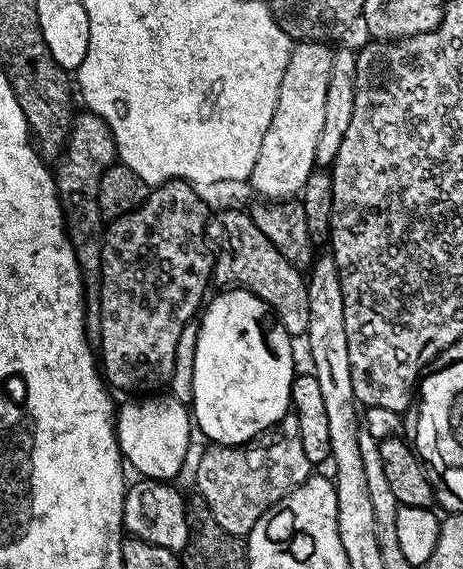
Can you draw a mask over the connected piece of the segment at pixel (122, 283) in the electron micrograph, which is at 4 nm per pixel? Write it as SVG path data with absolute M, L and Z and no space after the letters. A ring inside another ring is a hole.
M164 181L163 184L150 188L145 202L138 209L122 217L114 217L104 226L101 238L101 335L99 338L101 349L99 345L99 357L106 384L114 390L117 388L121 391L131 391L130 393L153 393L160 390L157 389L159 387L164 388L174 373L175 343L179 343L179 334L183 332L186 323L198 316L199 310L206 300L205 288L211 285L213 271L213 262L210 250L207 248L206 237L211 209L205 206L204 199L197 193L200 192L187 181Z

